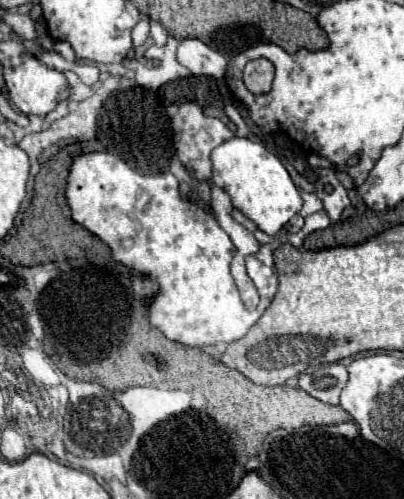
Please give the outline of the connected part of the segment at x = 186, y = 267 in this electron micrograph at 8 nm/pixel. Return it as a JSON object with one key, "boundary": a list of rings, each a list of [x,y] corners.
{"boundary":[[[85,153],[77,157],[71,165],[67,181],[67,201],[71,207],[73,221],[95,233],[99,239],[103,239],[111,247],[115,261],[143,275],[151,275],[159,281],[159,293],[153,297],[149,305],[149,319],[151,325],[161,329],[163,335],[171,341],[189,347],[233,343],[249,331],[249,327],[261,317],[261,313],[267,309],[267,305],[273,301],[277,293],[277,275],[273,273],[273,269],[263,265],[255,255],[247,255],[247,275],[255,283],[261,303],[255,311],[247,311],[243,307],[241,293],[237,291],[237,285],[229,271],[229,263],[237,253],[235,245],[211,213],[205,213],[203,209],[179,195],[179,181],[171,173],[141,175],[117,155]]]}

